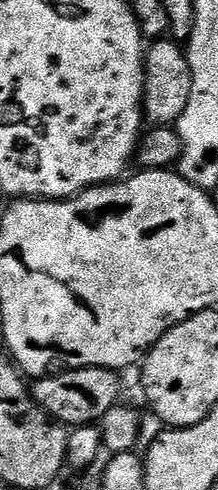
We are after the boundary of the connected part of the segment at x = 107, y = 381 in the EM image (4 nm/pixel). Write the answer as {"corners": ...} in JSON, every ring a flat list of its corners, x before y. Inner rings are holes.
{"corners":[[90,366,87,370,66,370,50,374,47,378,35,379,30,389,37,404,65,427,91,426,99,423,106,412,110,412,110,408,121,401,120,377,117,371]]}

